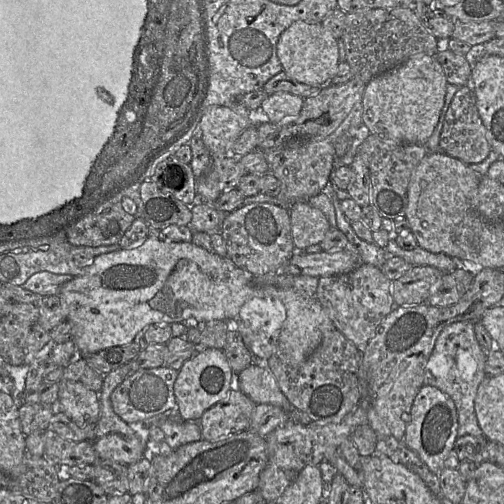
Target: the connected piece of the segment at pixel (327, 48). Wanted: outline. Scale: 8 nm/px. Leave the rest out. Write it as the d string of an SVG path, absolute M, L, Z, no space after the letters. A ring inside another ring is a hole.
M295 21L286 28L277 42L277 56L284 71L292 79L310 86L325 88L337 74L339 53L337 40L321 23Z

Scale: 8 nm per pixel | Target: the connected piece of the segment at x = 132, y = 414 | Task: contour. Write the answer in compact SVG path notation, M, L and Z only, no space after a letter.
M161 366L138 370L129 374L112 392L111 404L114 412L126 423L136 428L148 424L161 415L176 413L173 385L178 371Z

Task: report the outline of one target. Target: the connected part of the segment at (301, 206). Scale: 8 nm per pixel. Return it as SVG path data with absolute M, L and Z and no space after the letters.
M307 202L293 204L289 215L295 253L305 252L307 247L320 244L331 229L325 215Z

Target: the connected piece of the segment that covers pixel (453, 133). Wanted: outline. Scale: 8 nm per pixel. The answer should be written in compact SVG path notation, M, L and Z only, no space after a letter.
M468 86L459 88L446 112L439 150L465 164L481 163L492 151L487 130L477 109L475 94Z

